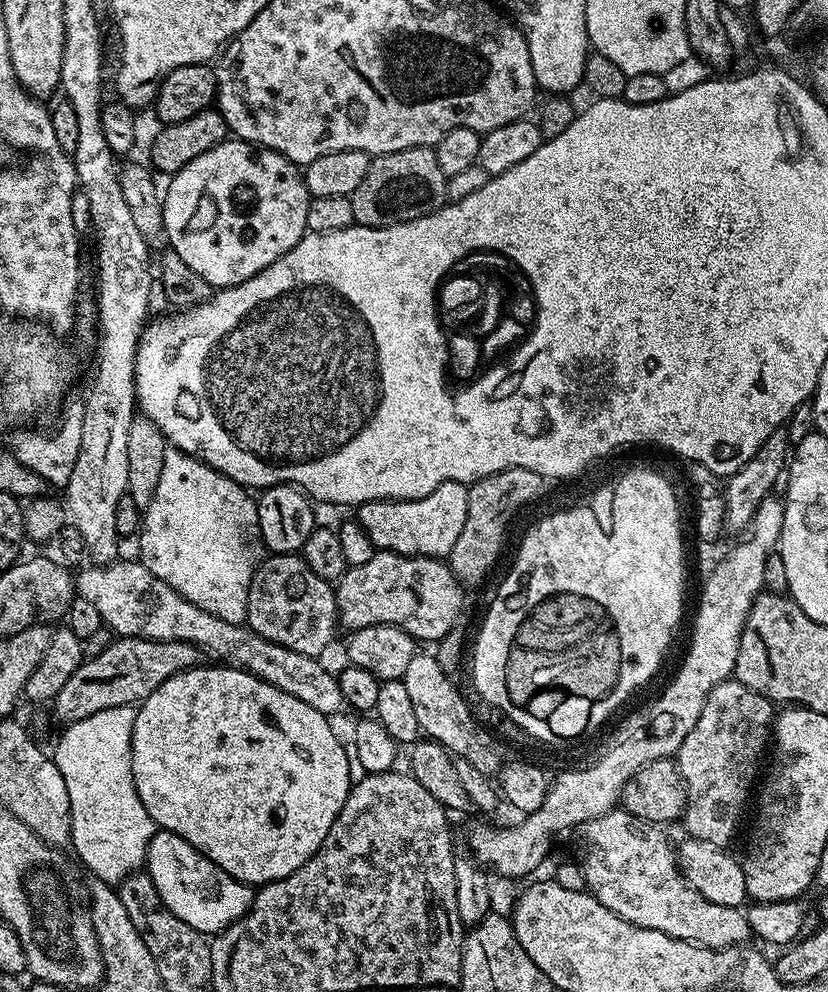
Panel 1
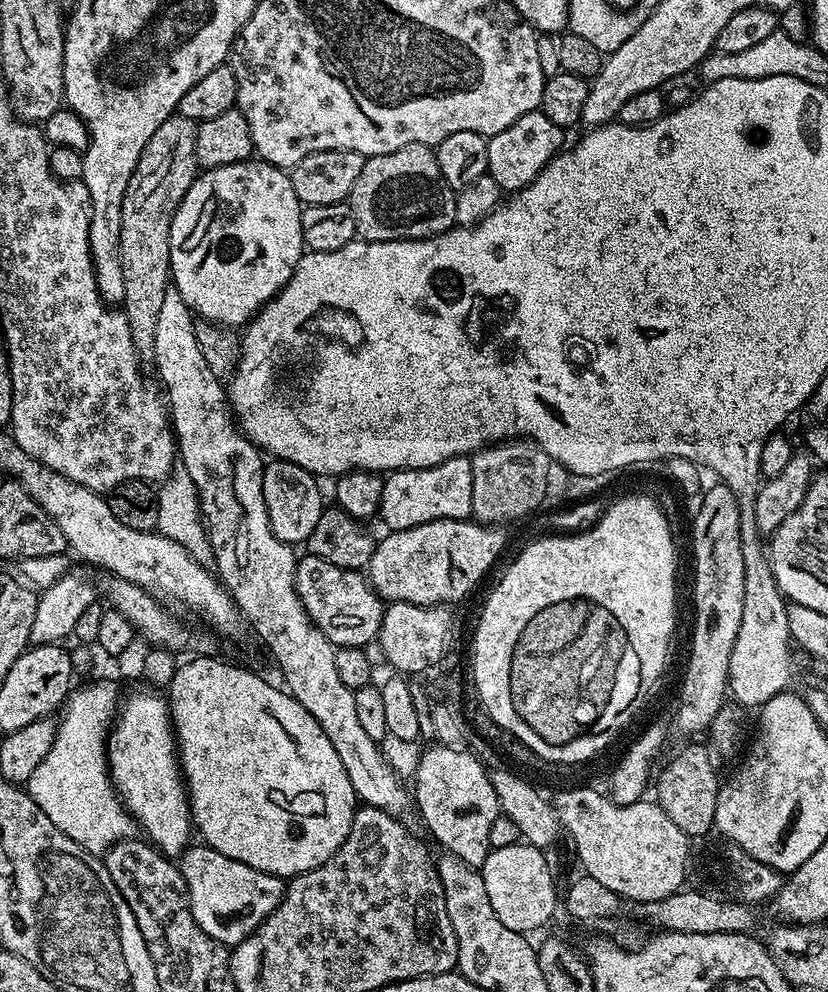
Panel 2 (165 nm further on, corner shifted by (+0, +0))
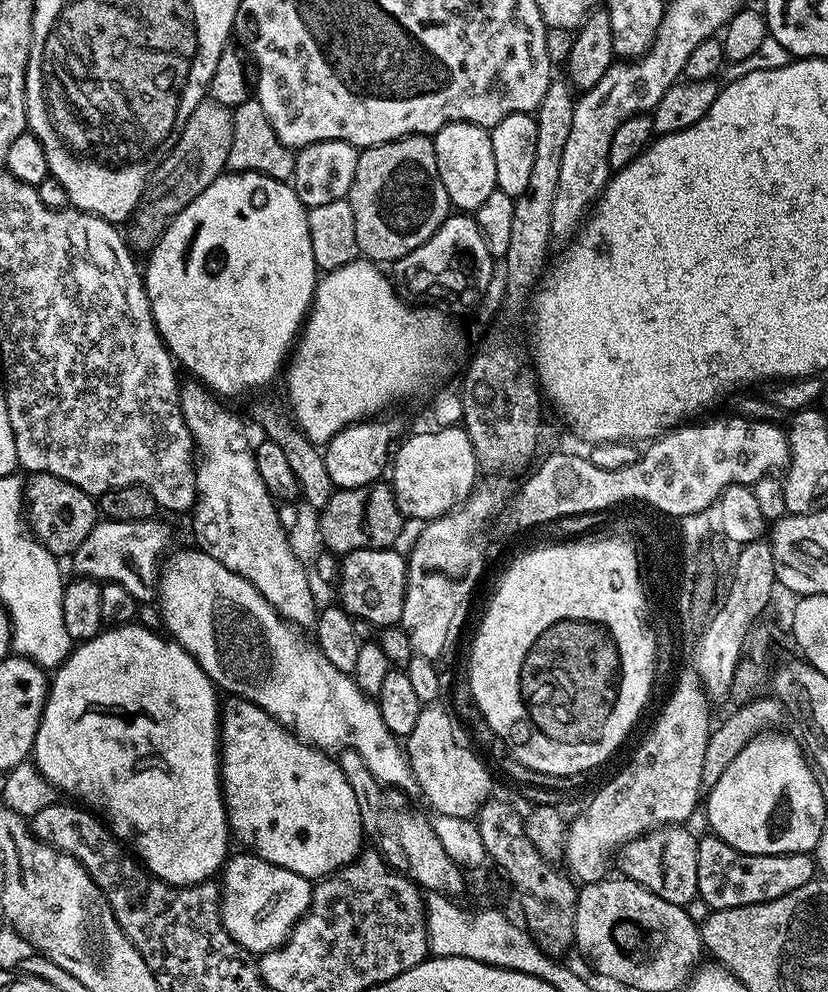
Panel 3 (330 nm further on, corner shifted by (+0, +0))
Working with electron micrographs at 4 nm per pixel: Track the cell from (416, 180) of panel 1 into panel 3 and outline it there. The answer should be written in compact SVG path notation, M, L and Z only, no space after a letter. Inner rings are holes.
M403 136L363 149L358 158L358 170L354 170L354 182L346 198L350 202L350 210L354 210L354 231L361 257L373 262L395 262L418 250L418 246L429 240L450 215L446 186L442 186L442 178L438 174L438 158L433 137Z

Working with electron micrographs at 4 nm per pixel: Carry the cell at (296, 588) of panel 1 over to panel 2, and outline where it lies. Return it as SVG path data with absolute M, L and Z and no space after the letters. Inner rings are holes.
M304 554L296 561L296 589L306 614L337 648L363 648L380 635L386 607L363 571L334 566L322 558Z

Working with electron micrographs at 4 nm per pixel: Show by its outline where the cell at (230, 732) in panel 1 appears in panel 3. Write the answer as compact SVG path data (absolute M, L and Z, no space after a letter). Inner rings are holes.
M232 698L229 701L220 713L220 773L231 835L235 839L237 836L249 853L309 878L329 876L356 859L362 851L360 843L366 829L360 817L358 798L350 782L346 782L339 763L329 753L304 743L266 710L248 700Z

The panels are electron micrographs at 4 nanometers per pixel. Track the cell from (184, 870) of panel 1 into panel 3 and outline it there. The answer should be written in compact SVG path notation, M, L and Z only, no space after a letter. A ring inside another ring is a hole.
M255 854L244 856L229 855L219 877L220 889L220 922L224 929L247 952L263 954L283 944L285 938L292 933L294 925L306 914L312 901L313 881L306 876L294 874L294 870L286 870L282 866L274 866Z

